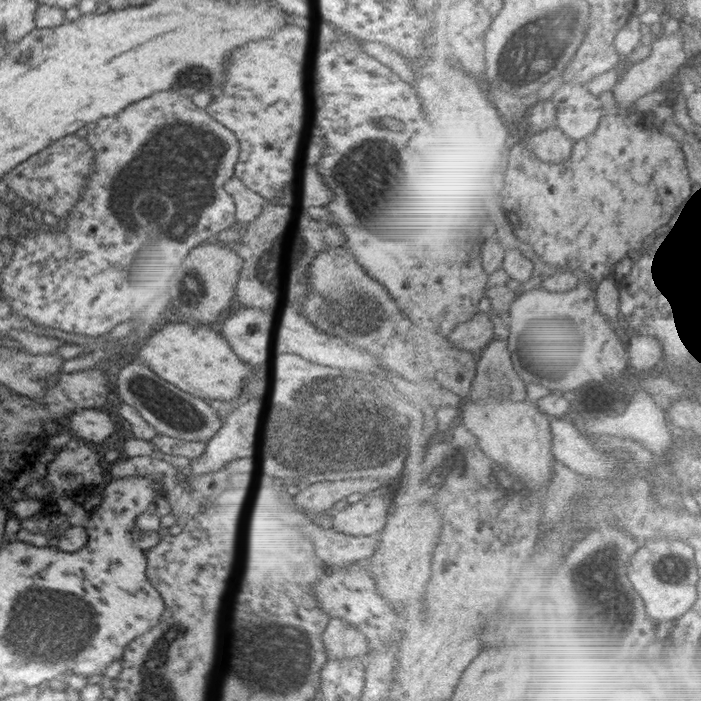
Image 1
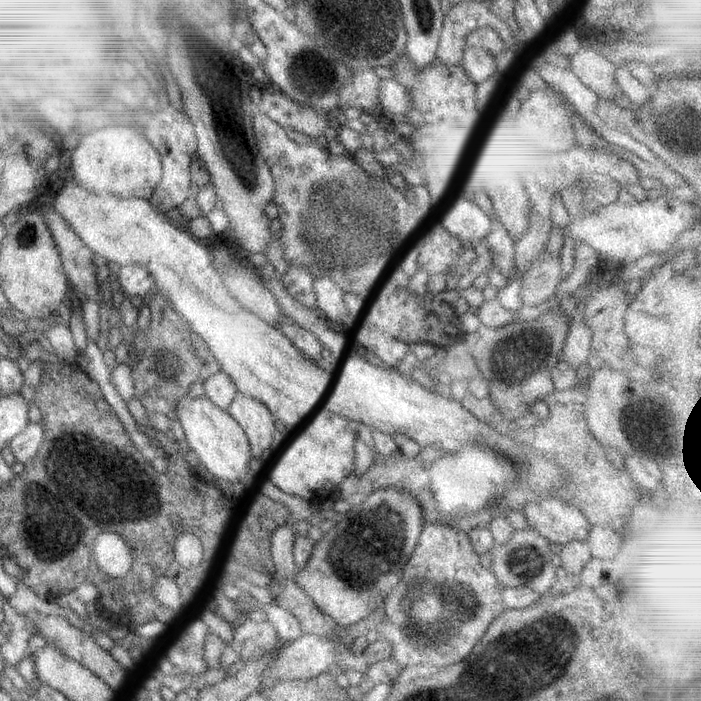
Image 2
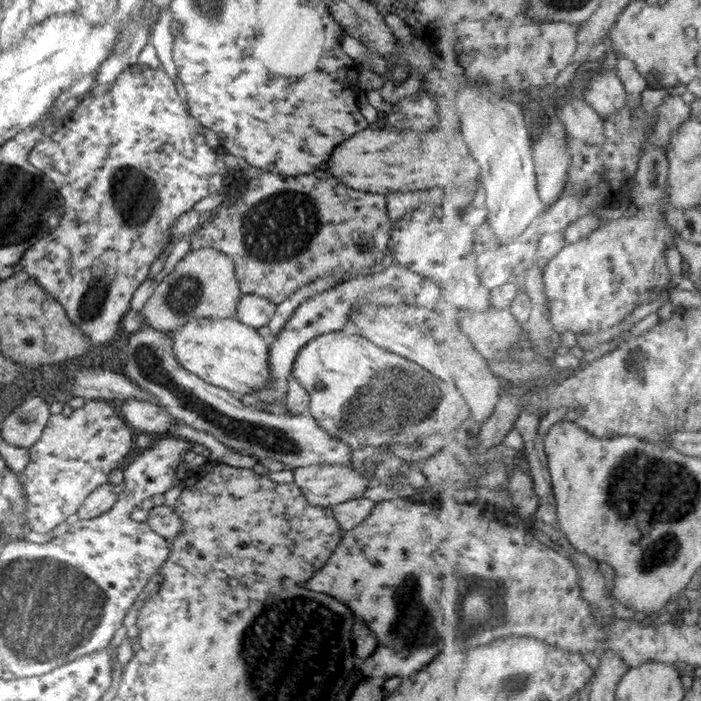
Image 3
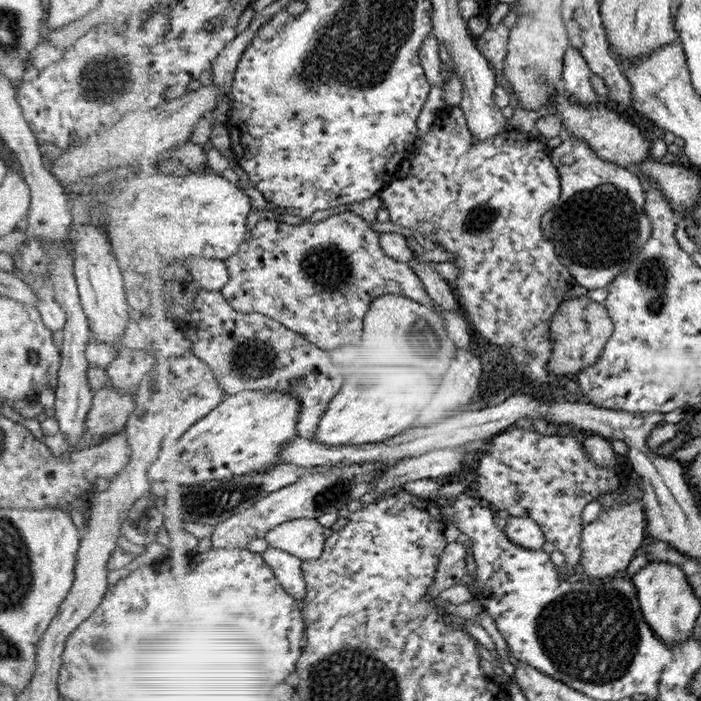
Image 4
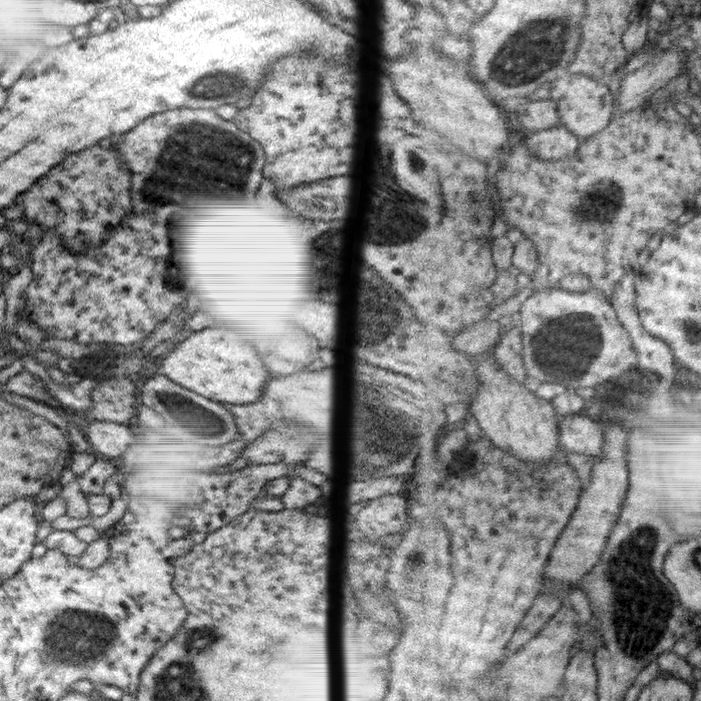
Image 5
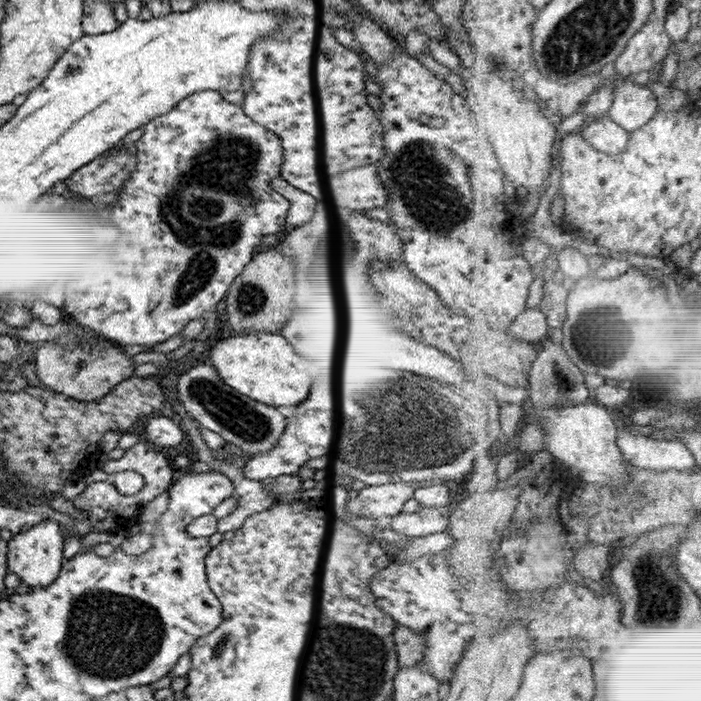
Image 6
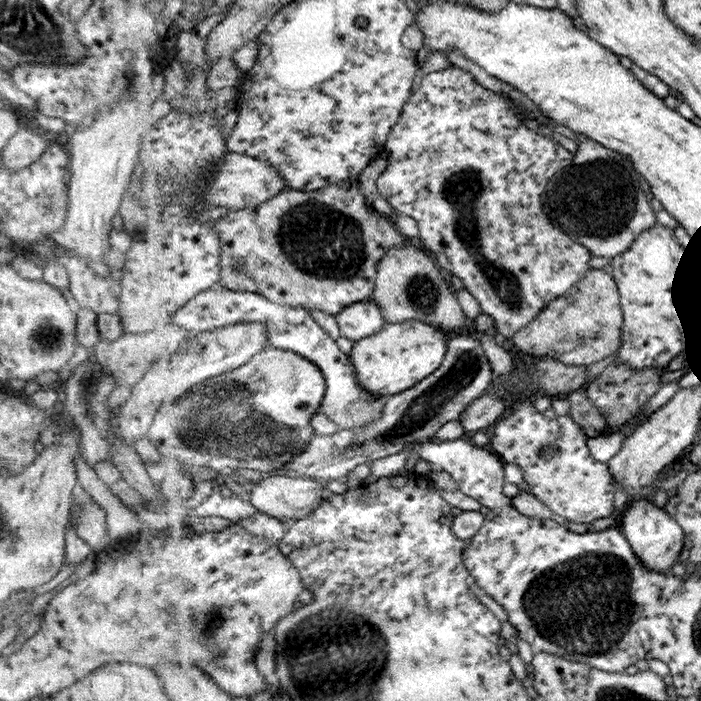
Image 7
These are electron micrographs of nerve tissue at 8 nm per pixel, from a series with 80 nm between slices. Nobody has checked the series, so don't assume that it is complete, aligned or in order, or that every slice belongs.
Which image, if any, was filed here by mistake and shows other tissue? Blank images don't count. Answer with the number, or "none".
2

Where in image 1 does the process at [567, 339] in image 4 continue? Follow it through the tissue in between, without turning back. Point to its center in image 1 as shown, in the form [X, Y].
[18, 370]

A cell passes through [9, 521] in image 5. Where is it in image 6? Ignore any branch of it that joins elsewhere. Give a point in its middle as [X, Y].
[34, 556]

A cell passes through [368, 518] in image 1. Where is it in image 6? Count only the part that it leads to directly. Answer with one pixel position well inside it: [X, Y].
[432, 520]

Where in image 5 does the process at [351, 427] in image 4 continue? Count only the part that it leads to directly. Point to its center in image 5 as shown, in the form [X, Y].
[216, 363]

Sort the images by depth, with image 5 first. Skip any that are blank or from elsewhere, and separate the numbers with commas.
5, 1, 6, 7, 3, 4

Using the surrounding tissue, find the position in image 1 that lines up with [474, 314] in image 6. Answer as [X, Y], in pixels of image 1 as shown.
[422, 319]

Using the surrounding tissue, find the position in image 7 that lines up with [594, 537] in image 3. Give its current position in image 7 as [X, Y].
[34, 572]

